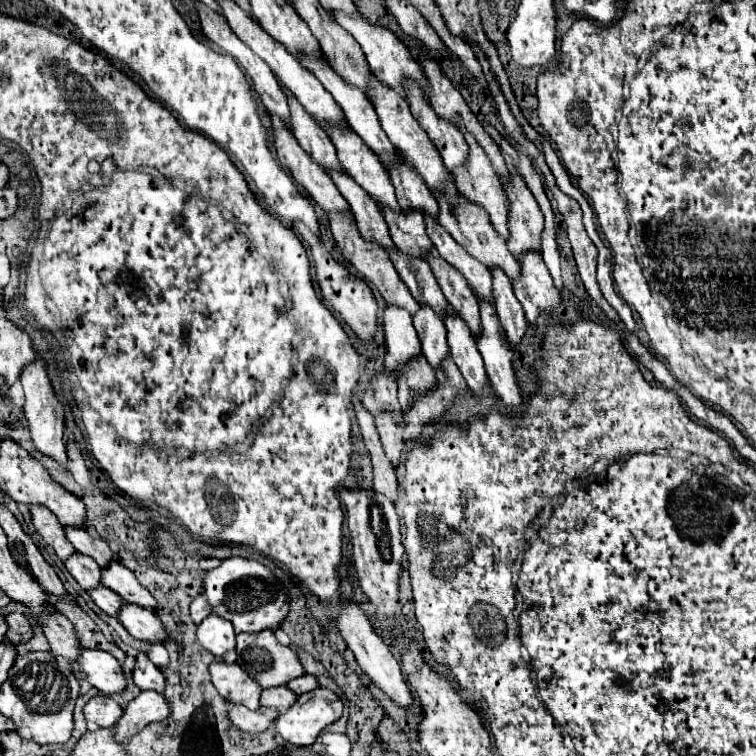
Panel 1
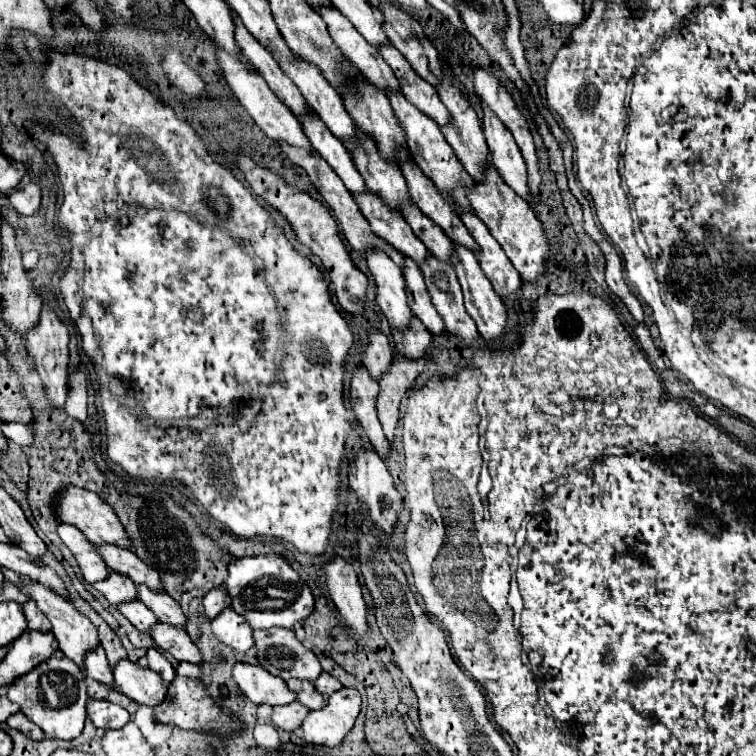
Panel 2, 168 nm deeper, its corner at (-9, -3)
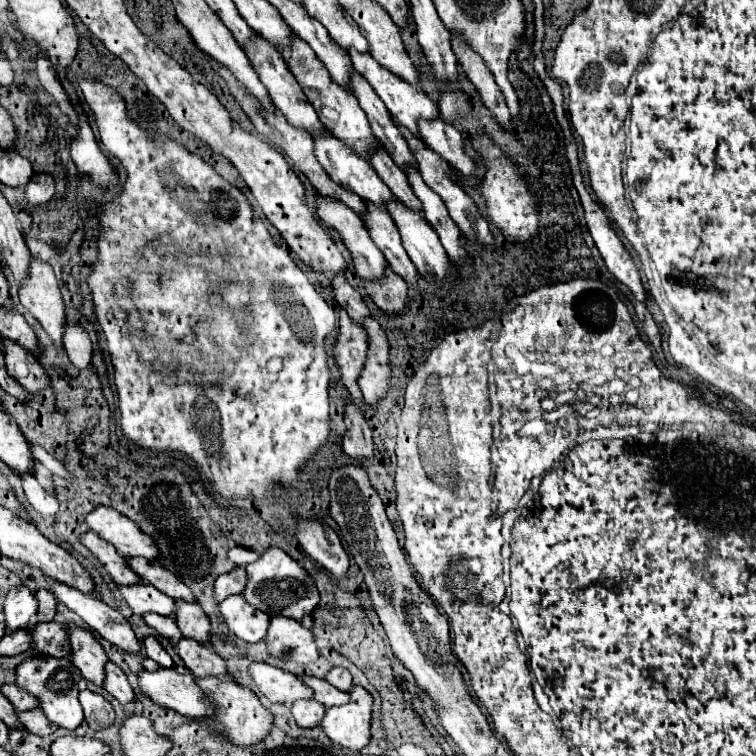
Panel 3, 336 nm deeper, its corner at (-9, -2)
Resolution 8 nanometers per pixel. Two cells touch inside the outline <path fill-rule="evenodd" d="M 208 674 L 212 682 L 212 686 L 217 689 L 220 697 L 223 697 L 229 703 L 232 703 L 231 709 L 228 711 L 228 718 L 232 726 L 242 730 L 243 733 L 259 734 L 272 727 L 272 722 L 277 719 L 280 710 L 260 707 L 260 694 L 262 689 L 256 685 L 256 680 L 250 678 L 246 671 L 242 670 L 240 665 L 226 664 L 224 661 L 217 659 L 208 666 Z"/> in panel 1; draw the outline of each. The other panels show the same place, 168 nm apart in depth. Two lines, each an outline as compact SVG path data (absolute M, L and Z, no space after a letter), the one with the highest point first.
M217 659L208 666L208 674L212 686L227 702L245 706L253 711L260 708L259 699L262 689L237 663L226 664Z
M232 705L228 711L228 718L232 726L242 730L243 733L259 734L272 727L272 722L277 719L280 710L260 707L257 710L248 710L242 705Z

